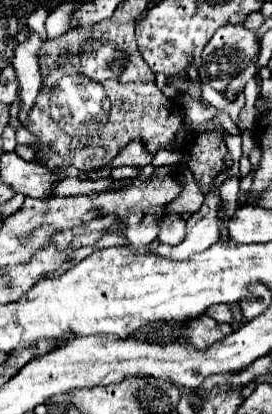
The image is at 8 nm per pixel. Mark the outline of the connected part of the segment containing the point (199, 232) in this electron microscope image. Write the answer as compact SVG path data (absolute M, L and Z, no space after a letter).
M216 190L210 196L206 196L202 208L188 218L186 238L182 244L178 244L178 246L160 244L152 252L162 258L170 258L170 260L186 260L186 258L196 256L198 252L204 252L206 248L210 248L214 242L220 240L220 230L218 230L220 220L218 220L218 212L216 212L218 204L220 204L220 196Z

